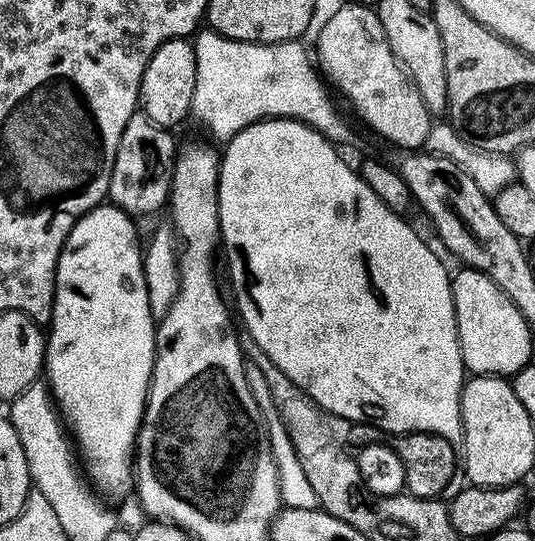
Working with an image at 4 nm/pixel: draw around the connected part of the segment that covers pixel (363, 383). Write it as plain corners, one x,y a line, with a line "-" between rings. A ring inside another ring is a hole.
264,119
262,123
254,123
245,128
244,131
237,132
233,138
225,143
221,151
221,162
219,164
219,237
222,254
227,254
227,271
231,274
231,287
235,290
236,304
234,303
234,306
237,308
238,318
252,333
253,341
257,341
258,345
261,345
265,357
269,357
269,361
273,361
273,365
277,365
277,369
281,369
281,373
285,373
285,377
289,377
289,381
293,381
305,393
309,393
309,397
313,397
313,401
317,401
325,409
337,413
343,420
350,421
352,424
371,423
388,433
427,432
447,438
454,445
462,444
463,418
459,412
459,402
463,396
465,368
463,366
463,354
459,348
459,330
455,320
455,306
453,305
453,293
451,292
452,276
449,271
447,275
446,265
435,256
434,249
407,224
408,220
402,215
393,213
393,209
389,209
385,205
385,201
381,201
381,197
377,197
377,193
373,193
373,189
369,189
369,185
365,185
365,181
359,176
358,170
354,166
350,167
338,153
340,154
336,144
330,143
321,133
317,133
312,127
305,126
297,119

